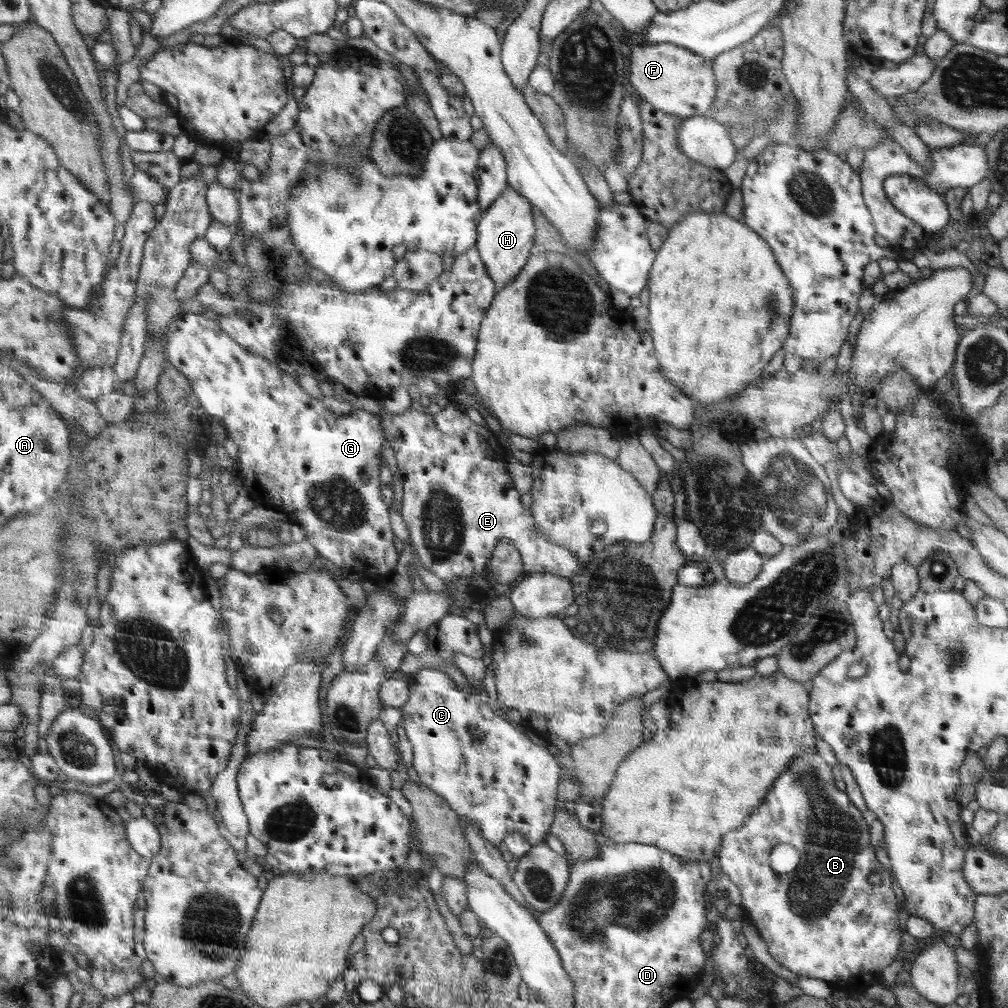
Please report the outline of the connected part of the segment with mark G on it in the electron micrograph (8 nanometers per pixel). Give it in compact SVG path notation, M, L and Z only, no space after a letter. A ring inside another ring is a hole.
M185 312L172 323L168 330L169 343L167 345L168 360L171 365L176 367L178 371L186 374L193 382L193 387L196 393L201 397L201 403L205 410L213 417L219 420L225 427L228 438L239 445L239 460L238 467L242 468L245 478L245 490L250 495L258 506L272 509L276 512L281 512L284 515L291 517L291 521L298 524L306 532L306 539L309 539L312 546L317 550L322 561L333 567L334 570L348 568L352 572L364 572L368 576L375 578L378 576L392 575L398 562L398 552L394 548L394 534L390 530L390 522L388 522L388 506L382 502L380 496L380 462L382 462L382 442L386 440L384 427L382 427L381 416L375 413L370 413L361 408L356 408L346 415L336 414L324 406L318 399L312 396L306 396L306 392L298 386L298 382L286 374L280 372L278 366L274 366L276 362L264 358L260 354L256 354L248 350L245 345L234 340L230 333L226 332L219 323L218 318L210 319L208 316L203 316L198 313Z

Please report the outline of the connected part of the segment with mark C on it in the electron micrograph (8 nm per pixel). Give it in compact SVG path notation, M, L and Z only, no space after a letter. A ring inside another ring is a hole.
M436 668L419 669L414 675L410 676L409 687L409 699L402 705L401 710L404 715L404 730L413 747L413 766L418 773L420 784L432 790L432 792L445 797L449 803L449 807L458 814L458 817L462 817L464 821L468 821L487 840L486 842L490 842L492 846L496 846L501 851L503 851L504 840L513 832L522 833L527 842L532 844L532 846L543 843L544 838L547 838L546 832L548 832L548 828L552 824L552 816L555 816L552 806L556 806L554 804L556 802L556 786L561 784L562 768L545 745L534 739L530 733L517 731L504 717L494 714L490 710L490 707L486 703L483 703L475 694L469 695L468 692L460 690L460 688L456 687L456 683L449 675Z

